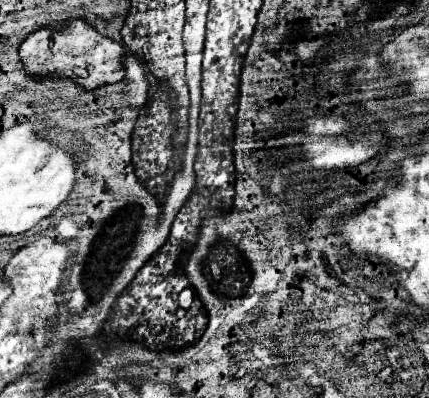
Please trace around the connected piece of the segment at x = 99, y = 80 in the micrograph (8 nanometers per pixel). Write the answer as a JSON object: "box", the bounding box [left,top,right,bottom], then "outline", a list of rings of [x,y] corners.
{"box":[19,18,127,90],"outline":[[[67,18],[67,22],[61,28],[39,28],[33,34],[29,34],[19,50],[21,62],[25,70],[33,76],[37,74],[49,74],[55,72],[59,76],[67,76],[81,84],[87,90],[99,88],[103,84],[119,82],[125,78],[125,60],[127,48],[123,42],[115,42],[95,30],[95,26],[89,26],[83,18]]]}

